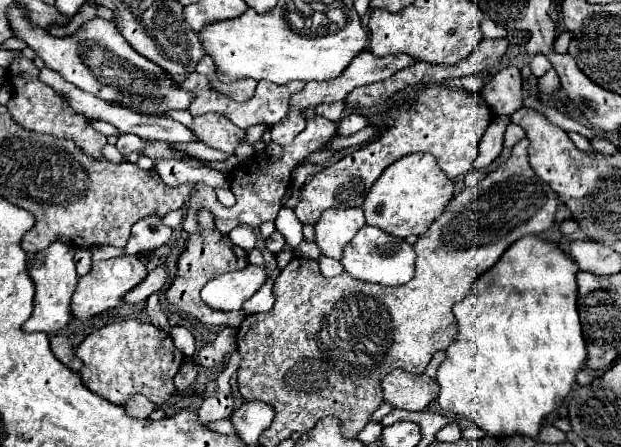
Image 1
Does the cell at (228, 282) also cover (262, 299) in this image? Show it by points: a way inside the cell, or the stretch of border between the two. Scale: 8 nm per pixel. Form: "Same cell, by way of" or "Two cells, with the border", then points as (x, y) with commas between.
Two cells, with the border (242, 310), (244, 301), (250, 299), (258, 291), (266, 277), (268, 277), (267, 273)

